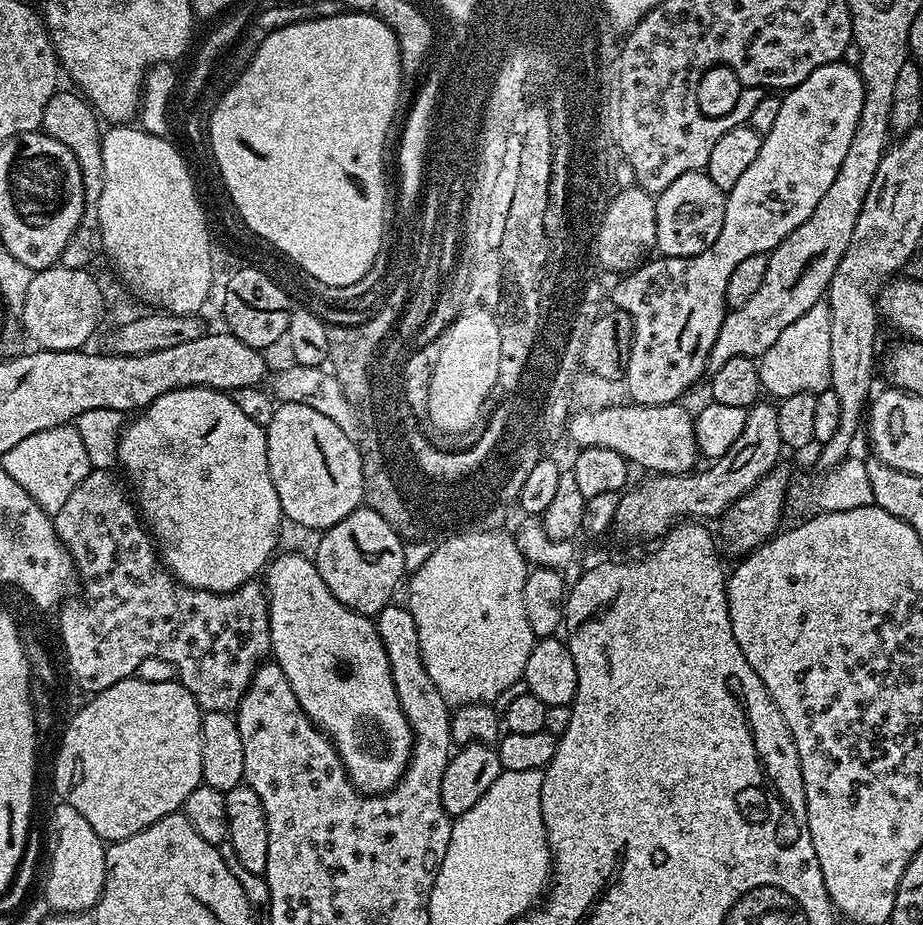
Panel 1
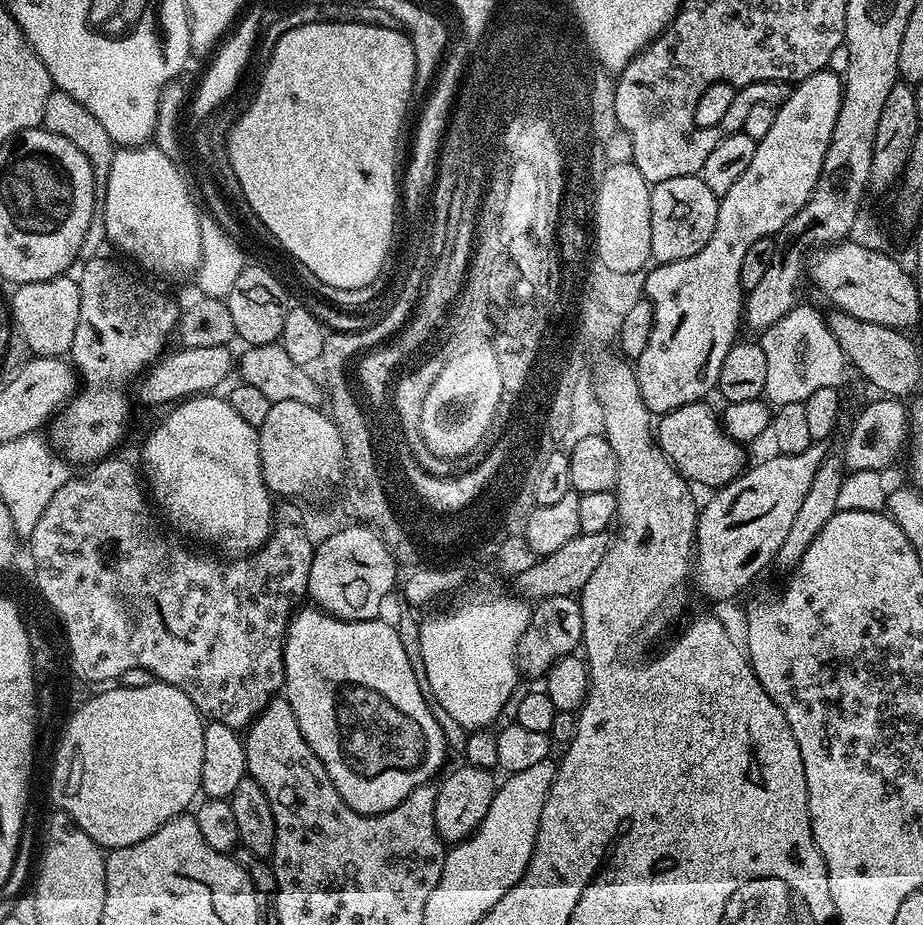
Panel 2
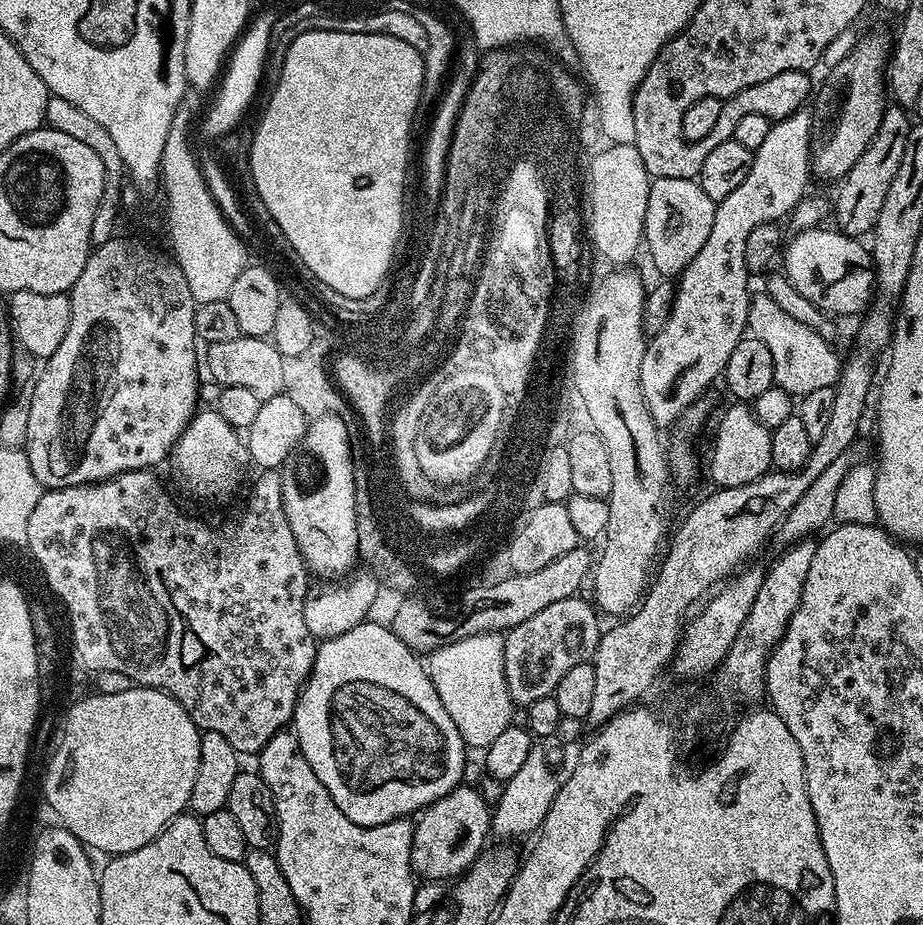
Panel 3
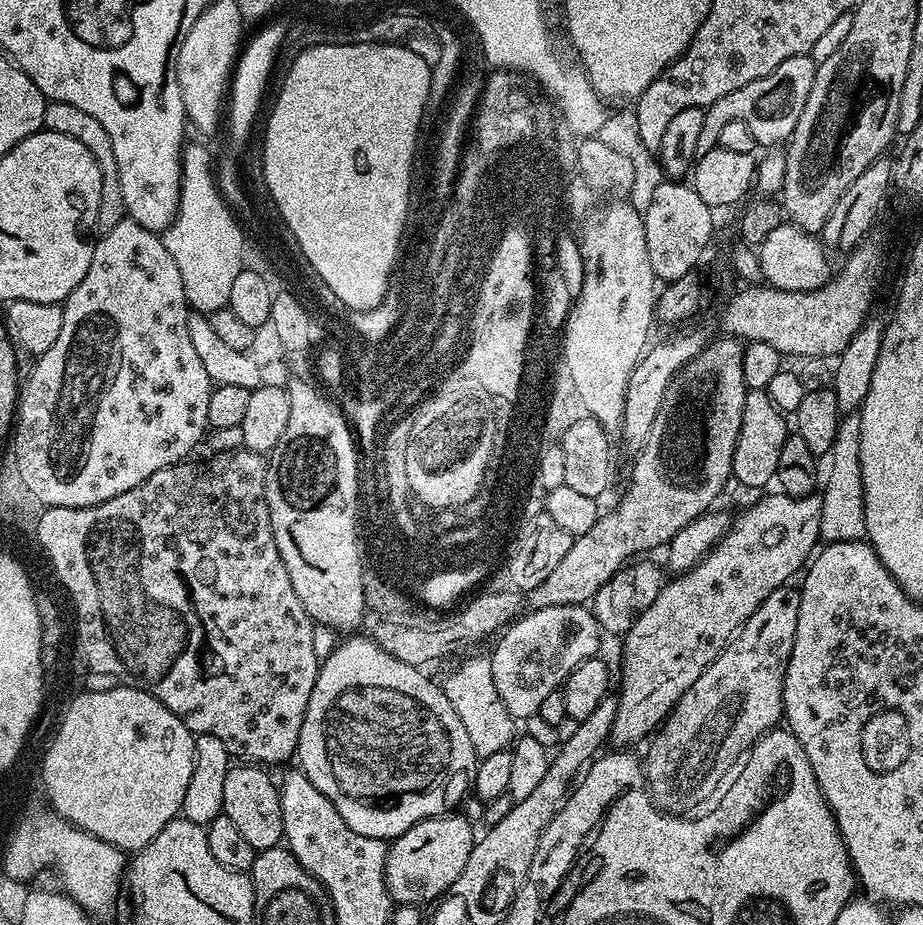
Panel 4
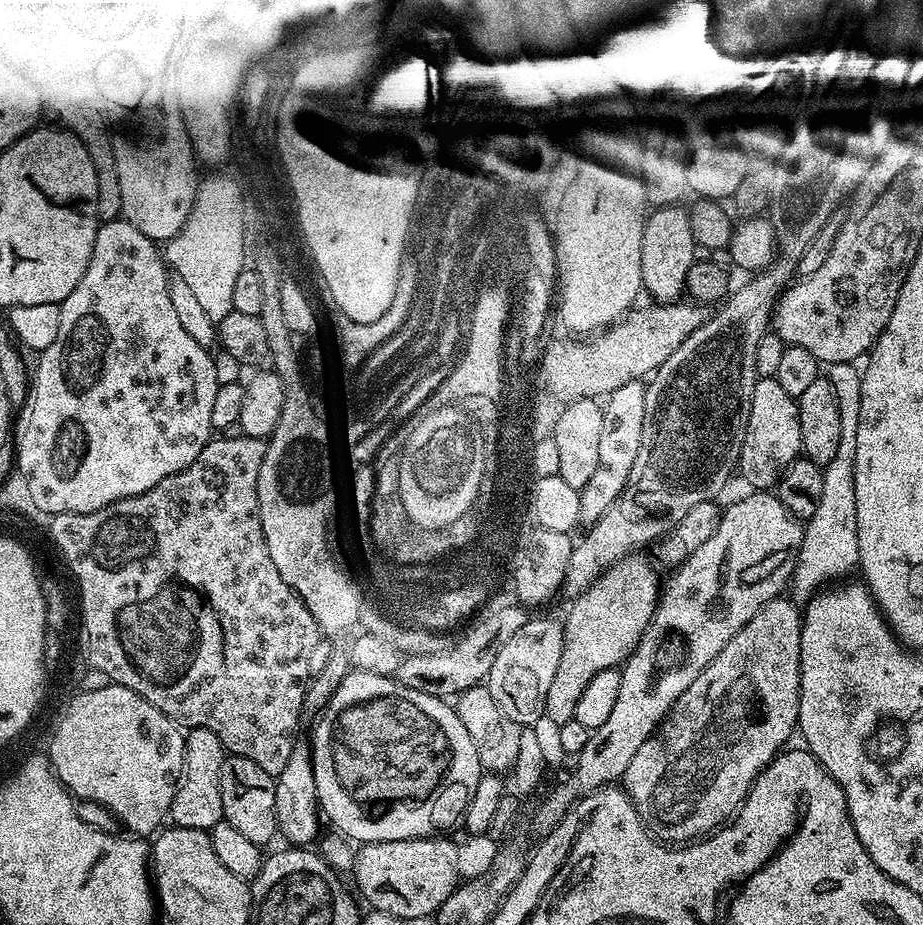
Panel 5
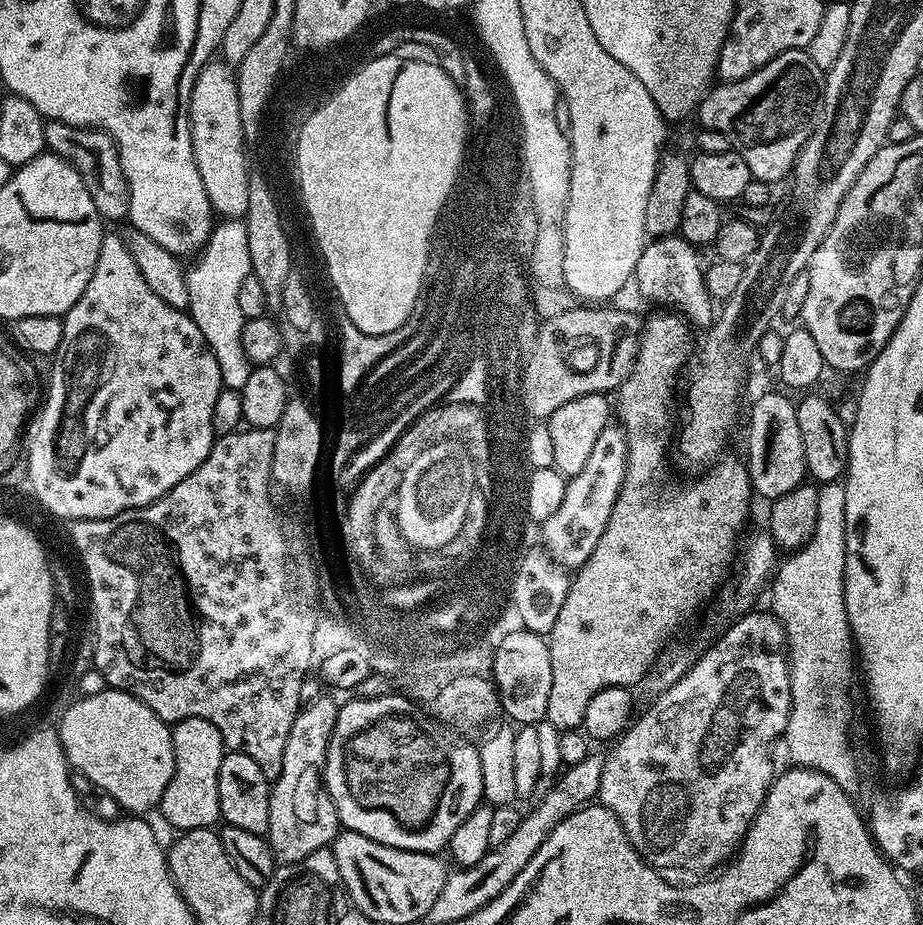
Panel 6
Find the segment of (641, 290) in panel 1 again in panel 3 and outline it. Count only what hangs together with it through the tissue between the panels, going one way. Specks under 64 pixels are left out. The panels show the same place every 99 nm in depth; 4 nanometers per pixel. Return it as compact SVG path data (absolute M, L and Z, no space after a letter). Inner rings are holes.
M801 110L790 114L784 120L775 121L771 125L766 140L754 151L750 174L724 200L719 201L714 214L714 227L710 230L710 238L706 238L706 246L694 254L690 266L686 266L675 281L674 299L670 318L662 330L658 330L647 341L642 358L642 374L640 385L646 406L656 425L673 425L681 413L699 399L704 390L721 379L726 362L730 362L730 354L734 346L746 334L748 327L748 279L750 273L746 262L746 237L754 226L762 226L780 222L791 213L799 200L805 199L810 181L812 155L810 154L810 138L812 137L811 111Z

